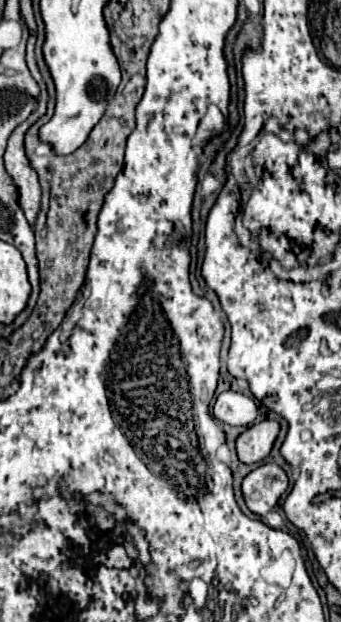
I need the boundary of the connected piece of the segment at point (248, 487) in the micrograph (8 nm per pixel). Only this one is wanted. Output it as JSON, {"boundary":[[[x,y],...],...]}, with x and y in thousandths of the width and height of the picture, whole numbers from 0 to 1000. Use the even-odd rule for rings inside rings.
{"boundary":[[[774,744],[727,760],[710,773],[716,805],[739,825],[774,831],[845,786],[845,767],[827,751],[804,744]]]}

